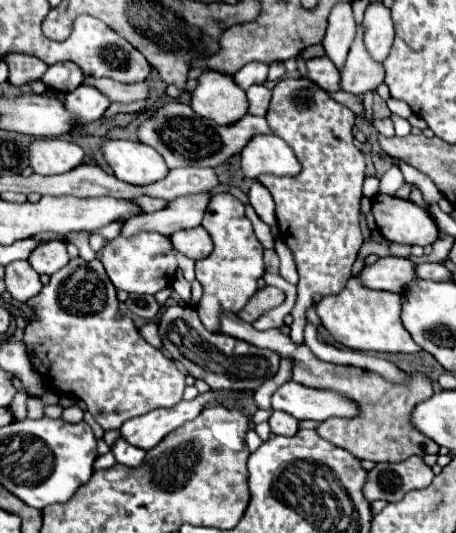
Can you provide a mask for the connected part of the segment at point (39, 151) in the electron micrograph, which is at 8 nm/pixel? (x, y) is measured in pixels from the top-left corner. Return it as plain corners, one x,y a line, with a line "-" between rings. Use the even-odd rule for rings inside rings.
34,140
30,144
30,166
36,174
62,174
82,164
82,148
70,140

